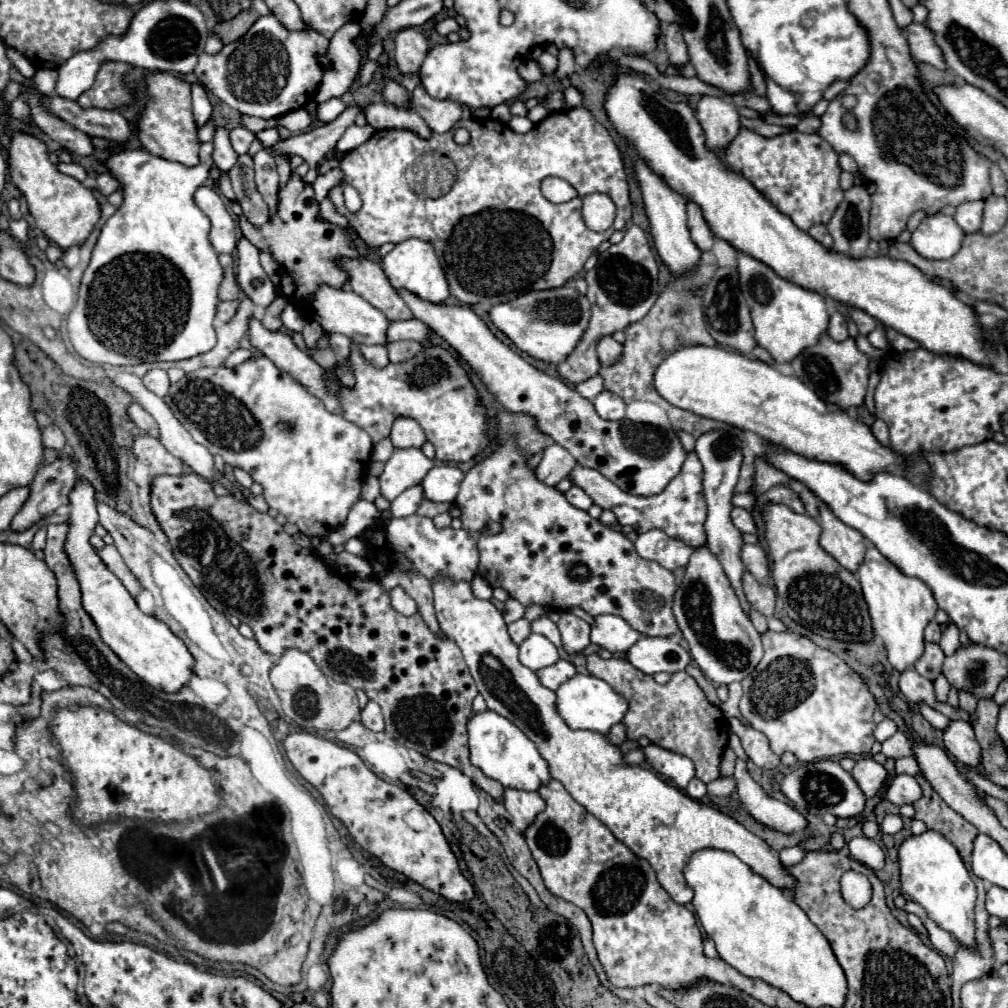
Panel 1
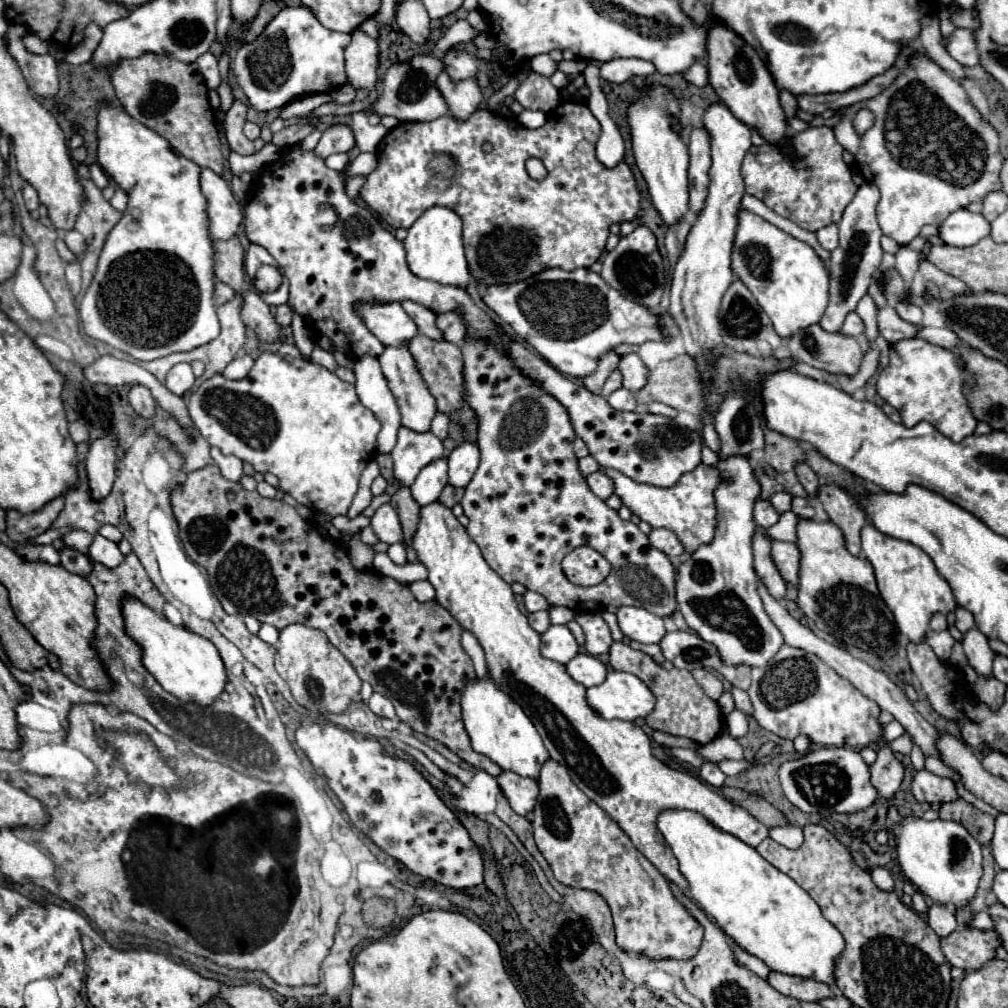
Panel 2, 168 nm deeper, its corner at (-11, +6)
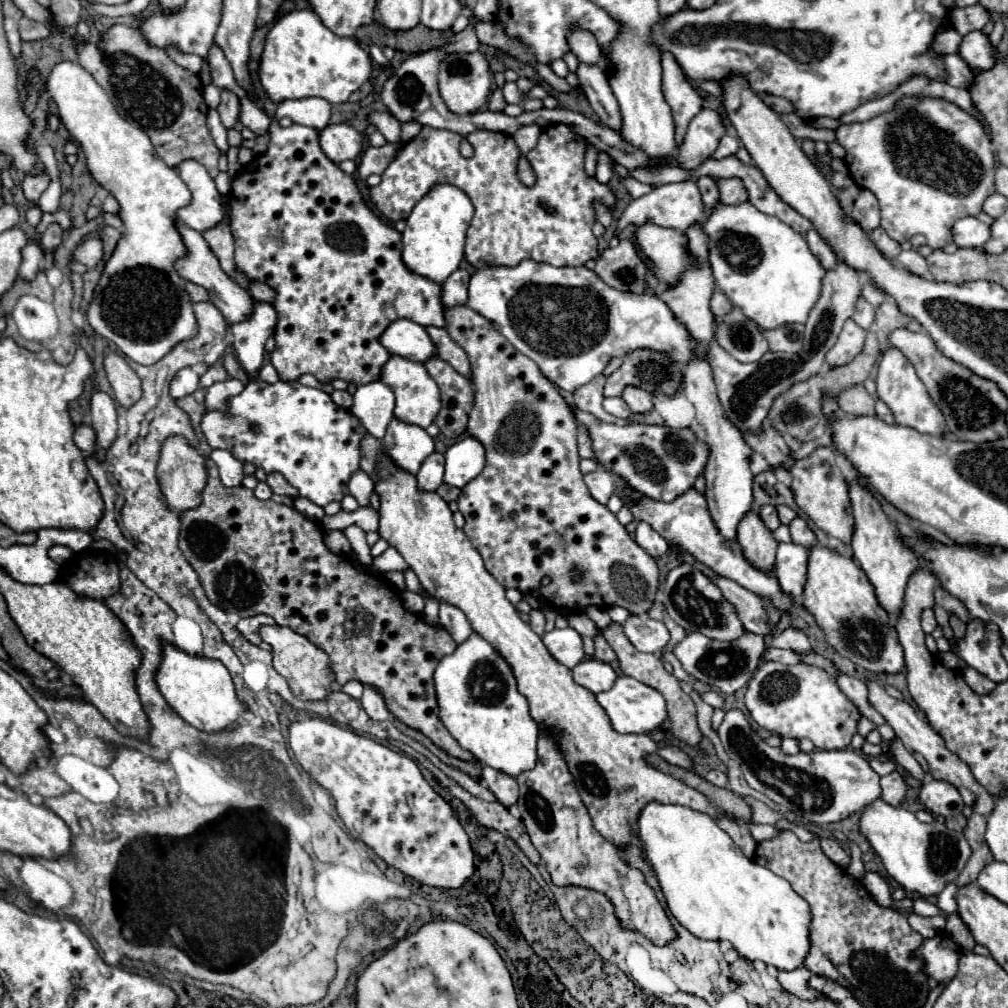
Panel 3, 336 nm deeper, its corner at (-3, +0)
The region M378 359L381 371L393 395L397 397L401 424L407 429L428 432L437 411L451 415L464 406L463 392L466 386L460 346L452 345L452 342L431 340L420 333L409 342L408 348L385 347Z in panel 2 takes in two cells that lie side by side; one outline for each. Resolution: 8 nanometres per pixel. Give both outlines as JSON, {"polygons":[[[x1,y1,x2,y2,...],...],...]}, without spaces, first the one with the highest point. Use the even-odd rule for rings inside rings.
{"polygons":[[[418,334,409,342,409,352,415,358,419,373,431,389,431,394,436,401,438,412,451,415,460,410,464,404,463,392,466,388,464,381,464,361,460,346,452,345,452,342,438,342,431,338]],[[387,346,385,351,378,356,378,359,381,363,381,371,387,378,393,395,397,397,401,424,415,432,430,431,431,422,438,411,436,401,427,382,424,382,423,376,419,373,415,358,413,358,409,349]]]}

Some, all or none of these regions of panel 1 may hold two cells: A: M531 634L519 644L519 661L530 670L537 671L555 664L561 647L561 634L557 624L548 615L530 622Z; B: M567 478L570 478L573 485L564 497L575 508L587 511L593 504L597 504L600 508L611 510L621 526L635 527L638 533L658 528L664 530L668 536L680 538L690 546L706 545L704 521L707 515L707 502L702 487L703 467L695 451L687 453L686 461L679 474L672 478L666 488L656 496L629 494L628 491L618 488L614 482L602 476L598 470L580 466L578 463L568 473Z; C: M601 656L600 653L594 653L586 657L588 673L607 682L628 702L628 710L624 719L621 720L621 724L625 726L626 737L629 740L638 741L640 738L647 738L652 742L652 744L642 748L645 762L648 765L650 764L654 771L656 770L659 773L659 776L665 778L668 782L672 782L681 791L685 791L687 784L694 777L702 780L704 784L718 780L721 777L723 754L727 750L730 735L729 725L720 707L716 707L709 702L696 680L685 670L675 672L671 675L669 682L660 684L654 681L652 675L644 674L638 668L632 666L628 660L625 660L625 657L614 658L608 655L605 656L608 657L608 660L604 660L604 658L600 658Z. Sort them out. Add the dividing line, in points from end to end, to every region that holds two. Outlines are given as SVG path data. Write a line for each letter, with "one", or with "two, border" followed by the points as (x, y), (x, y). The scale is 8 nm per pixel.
A: two, border (531, 633), (544, 635), (557, 648)
B: two, border (573, 485), (577, 485), (593, 503)
C: two, border (652, 744), (654, 743), (685, 755), (693, 764), (695, 776)

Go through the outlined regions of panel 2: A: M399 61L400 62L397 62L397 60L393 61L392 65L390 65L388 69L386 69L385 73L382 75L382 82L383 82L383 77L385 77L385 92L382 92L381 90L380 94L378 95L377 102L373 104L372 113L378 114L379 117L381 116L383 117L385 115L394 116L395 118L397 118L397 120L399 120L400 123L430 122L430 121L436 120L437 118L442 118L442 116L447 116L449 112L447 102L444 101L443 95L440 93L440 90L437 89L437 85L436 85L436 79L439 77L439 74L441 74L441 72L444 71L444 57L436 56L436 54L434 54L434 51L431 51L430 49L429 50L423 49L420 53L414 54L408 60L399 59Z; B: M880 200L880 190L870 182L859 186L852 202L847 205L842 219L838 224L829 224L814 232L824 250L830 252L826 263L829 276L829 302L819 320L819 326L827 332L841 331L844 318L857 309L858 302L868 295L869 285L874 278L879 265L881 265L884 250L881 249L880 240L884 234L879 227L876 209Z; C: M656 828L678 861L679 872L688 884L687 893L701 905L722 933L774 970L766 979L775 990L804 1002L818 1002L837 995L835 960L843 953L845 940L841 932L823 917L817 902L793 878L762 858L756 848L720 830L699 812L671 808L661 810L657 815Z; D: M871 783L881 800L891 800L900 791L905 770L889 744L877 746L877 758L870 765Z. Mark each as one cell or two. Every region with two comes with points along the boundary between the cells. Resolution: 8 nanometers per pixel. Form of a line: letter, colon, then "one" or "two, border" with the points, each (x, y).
A: one
B: two, border (838, 224), (838, 243), (831, 252)
C: two, border (774, 971), (780, 971), (789, 975), (813, 977), (834, 988)
D: one

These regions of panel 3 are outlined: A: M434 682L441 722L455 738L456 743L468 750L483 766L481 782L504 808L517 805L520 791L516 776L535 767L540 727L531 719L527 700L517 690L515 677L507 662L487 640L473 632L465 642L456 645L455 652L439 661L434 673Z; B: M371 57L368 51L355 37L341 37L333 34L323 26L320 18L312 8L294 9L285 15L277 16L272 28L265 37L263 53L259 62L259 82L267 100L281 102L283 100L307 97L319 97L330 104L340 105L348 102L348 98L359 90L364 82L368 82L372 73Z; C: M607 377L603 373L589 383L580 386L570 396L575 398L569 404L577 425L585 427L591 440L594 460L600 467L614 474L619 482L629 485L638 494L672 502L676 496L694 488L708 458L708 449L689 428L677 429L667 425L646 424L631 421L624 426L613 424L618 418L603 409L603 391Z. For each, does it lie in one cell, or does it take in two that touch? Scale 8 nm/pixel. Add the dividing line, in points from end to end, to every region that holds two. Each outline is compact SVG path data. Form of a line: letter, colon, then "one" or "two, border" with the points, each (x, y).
A: two, border (483, 766), (494, 767), (515, 777)
B: one
C: two, border (571, 403), (591, 413), (611, 423)

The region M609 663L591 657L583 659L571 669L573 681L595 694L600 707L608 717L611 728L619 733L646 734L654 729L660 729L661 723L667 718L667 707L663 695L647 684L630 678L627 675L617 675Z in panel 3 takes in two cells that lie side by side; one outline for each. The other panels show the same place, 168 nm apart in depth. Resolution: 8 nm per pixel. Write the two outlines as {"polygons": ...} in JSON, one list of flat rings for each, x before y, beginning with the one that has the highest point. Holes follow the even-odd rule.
{"polygons":[[[594,657,583,659,571,669,573,681,595,695,612,687,618,678,615,671,609,663,600,662]],[[619,675,612,687,604,692,598,692,595,699,606,712,611,728,619,733,646,734,654,729,660,729,661,723,667,718,663,695,627,675]]]}

